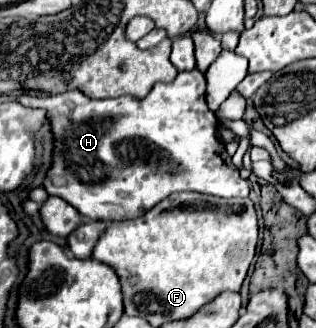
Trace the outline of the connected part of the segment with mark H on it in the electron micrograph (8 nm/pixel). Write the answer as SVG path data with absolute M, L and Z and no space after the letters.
M199 69L183 71L171 83L155 83L143 99L127 95L117 99L89 99L81 91L67 91L61 95L21 95L19 103L23 107L43 107L51 115L47 123L53 133L53 159L43 179L43 189L49 195L67 199L67 203L91 221L139 217L177 191L197 191L223 199L249 195L247 181L241 179L225 145L217 139L217 119L205 103L205 77Z

